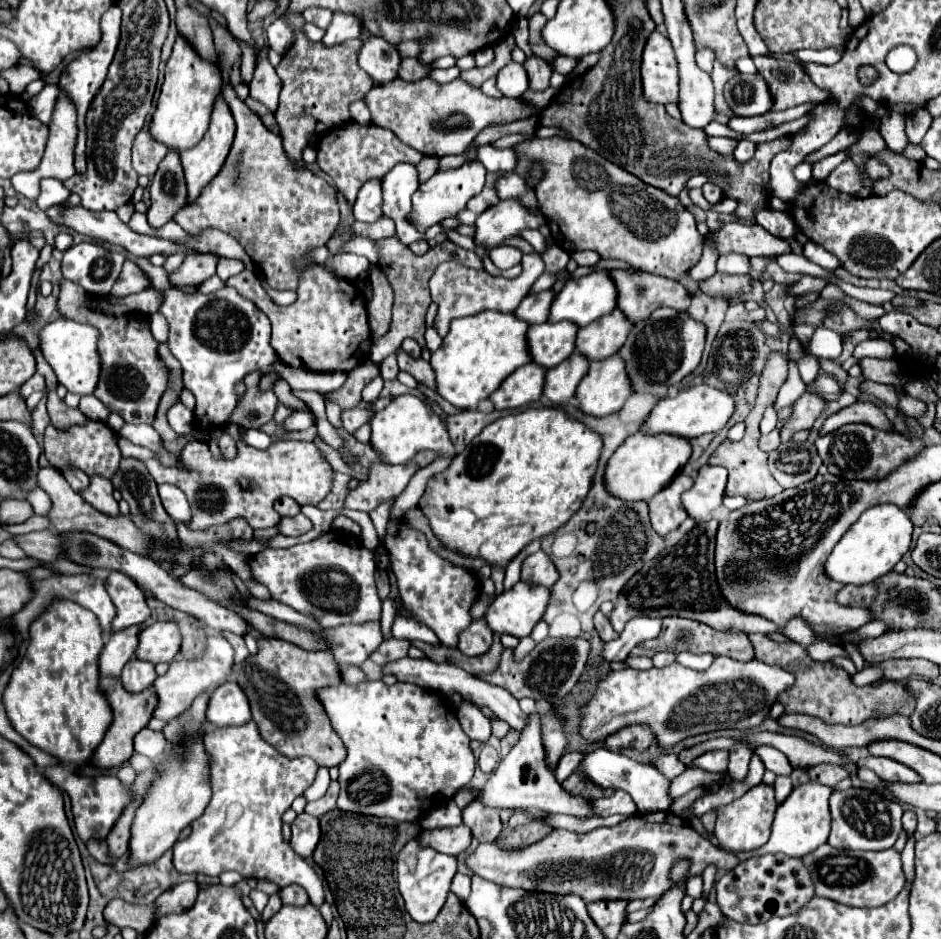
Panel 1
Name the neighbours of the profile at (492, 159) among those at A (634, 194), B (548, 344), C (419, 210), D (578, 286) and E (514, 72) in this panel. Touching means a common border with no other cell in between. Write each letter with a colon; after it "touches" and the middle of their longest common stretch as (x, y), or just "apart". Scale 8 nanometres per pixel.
A: touches (516, 158)
B: apart
C: touches (482, 164)
D: apart
E: apart

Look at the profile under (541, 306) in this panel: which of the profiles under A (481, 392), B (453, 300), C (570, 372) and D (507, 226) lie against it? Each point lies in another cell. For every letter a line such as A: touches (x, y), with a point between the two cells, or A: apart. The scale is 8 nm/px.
A: touches (520, 319)
B: touches (519, 303)
C: apart
D: apart

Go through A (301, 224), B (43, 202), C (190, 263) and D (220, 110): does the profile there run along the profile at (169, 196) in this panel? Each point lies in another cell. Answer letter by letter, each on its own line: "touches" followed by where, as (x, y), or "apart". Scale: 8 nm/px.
A: touches (179, 210)
B: apart
C: apart
D: touches (184, 176)

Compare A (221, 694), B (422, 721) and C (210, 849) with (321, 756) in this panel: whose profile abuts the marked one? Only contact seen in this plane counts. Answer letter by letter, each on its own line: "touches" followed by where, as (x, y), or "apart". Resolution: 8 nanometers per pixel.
A: touches (245, 695)
B: touches (329, 718)
C: touches (277, 749)

